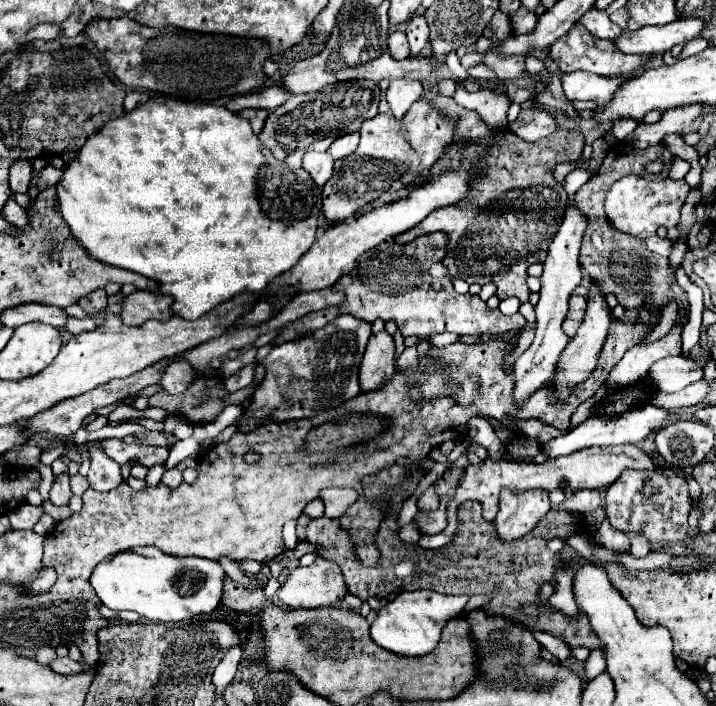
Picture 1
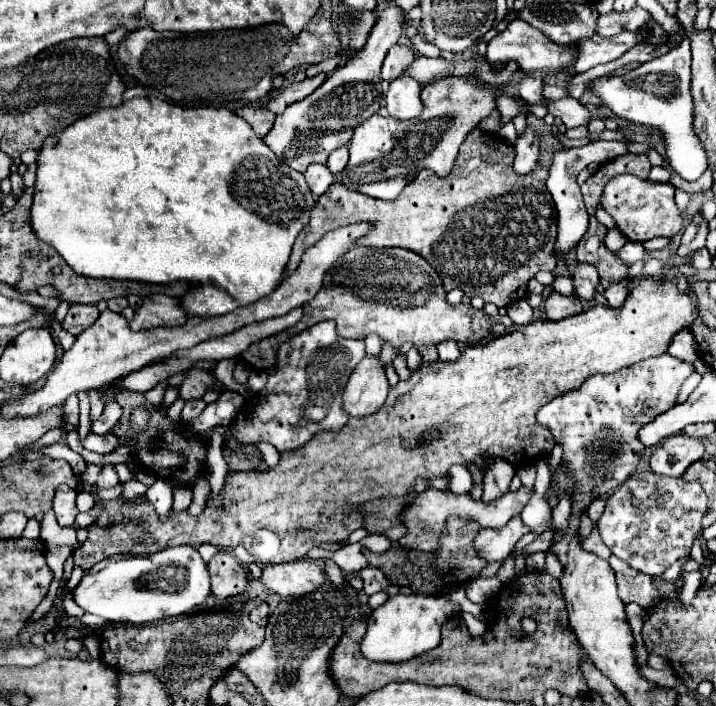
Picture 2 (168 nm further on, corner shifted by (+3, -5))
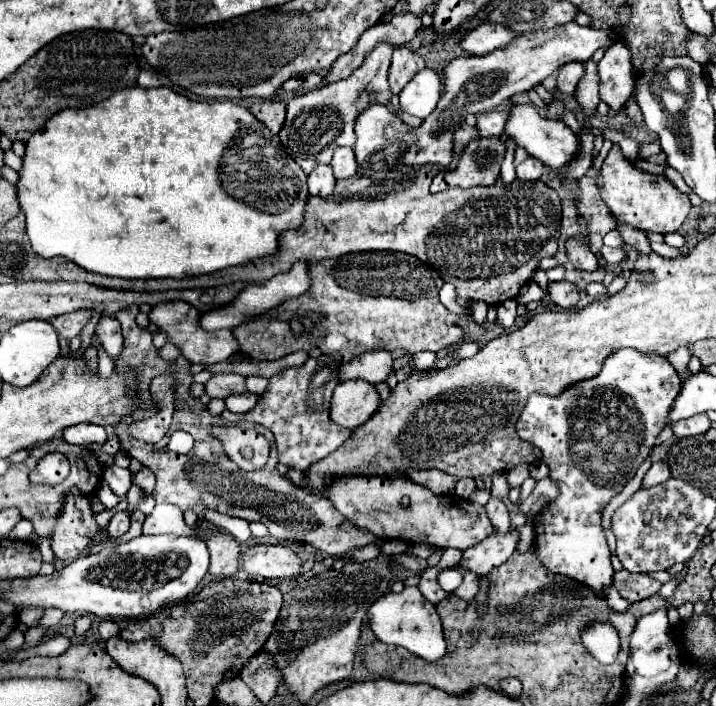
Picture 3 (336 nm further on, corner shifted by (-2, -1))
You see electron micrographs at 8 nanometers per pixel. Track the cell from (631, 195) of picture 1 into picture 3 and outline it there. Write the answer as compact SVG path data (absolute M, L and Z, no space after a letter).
M612 145L610 153L606 155L602 163L602 177L604 177L602 199L610 207L614 219L618 223L632 225L640 231L654 231L662 235L678 231L692 207L688 195L680 193L664 175L650 175L632 165L632 161L628 161L622 155L620 145Z

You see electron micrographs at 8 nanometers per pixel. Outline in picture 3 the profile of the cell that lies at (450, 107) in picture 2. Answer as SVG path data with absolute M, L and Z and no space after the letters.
M568 23L550 31L522 33L504 49L496 49L486 55L462 55L446 63L442 69L444 91L438 107L428 115L420 127L410 127L396 115L392 115L384 105L370 105L356 119L356 163L358 175L370 181L384 181L390 171L402 167L434 163L448 169L454 155L454 131L456 125L464 123L468 113L492 111L506 105L516 93L530 91L534 85L542 83L546 77L554 75L566 63L586 63L598 49L608 49L616 37L608 29L582 27L578 23Z

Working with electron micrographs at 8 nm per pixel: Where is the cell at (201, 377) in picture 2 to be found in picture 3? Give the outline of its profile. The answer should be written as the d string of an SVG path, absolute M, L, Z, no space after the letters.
M216 373L206 383L206 395L208 397L226 399L228 395L242 393L242 391L246 391L244 377L238 373Z

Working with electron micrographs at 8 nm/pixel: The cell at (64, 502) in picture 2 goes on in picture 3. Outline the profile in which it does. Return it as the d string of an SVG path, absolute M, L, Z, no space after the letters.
M68 489L64 493L64 503L56 527L52 533L52 551L60 561L76 559L88 549L90 539L98 533L94 523L94 511L90 509L90 499L78 489Z

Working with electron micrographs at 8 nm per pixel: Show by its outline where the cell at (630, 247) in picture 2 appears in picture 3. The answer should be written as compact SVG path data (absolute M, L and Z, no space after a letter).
M602 247L602 255L604 259L610 263L610 265L616 265L620 263L624 257L626 257L626 249L624 247L618 247L618 249L612 249L612 247Z

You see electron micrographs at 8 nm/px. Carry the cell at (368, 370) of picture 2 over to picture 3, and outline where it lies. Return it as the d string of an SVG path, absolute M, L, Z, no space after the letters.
M350 379L338 383L334 389L330 417L342 427L356 429L358 425L366 423L378 407L380 395L376 391L376 385L364 379Z

